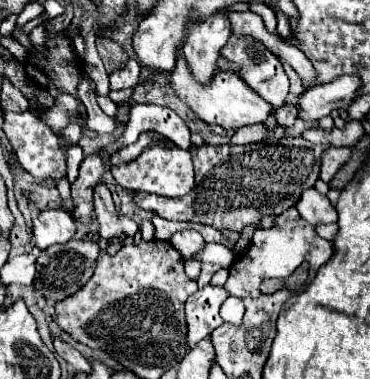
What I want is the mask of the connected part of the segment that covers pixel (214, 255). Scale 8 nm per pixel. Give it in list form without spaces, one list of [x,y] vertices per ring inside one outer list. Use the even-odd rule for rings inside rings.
[[[205,244],[205,248],[195,256],[197,260],[203,260],[203,262],[211,262],[211,264],[219,264],[221,268],[229,268],[231,262],[235,260],[235,254],[225,248],[223,244]]]

